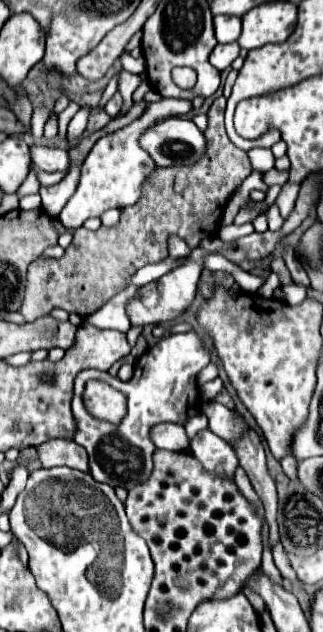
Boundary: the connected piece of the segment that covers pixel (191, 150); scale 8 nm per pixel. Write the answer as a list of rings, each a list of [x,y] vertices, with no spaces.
[[[170,117],[154,125],[140,139],[158,167],[194,165],[206,153],[206,137],[190,119]]]

